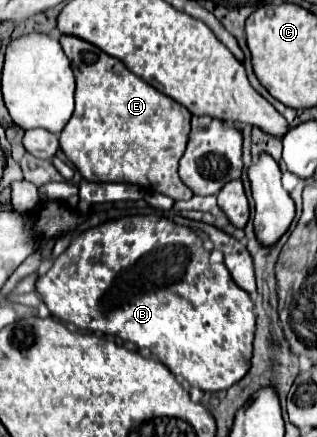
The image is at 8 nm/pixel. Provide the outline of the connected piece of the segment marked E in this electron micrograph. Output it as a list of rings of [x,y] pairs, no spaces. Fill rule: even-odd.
[[[60,35],[60,45],[68,59],[74,61],[72,69],[76,75],[76,109],[72,119],[60,133],[60,147],[64,149],[66,157],[80,169],[82,177],[96,183],[118,181],[134,183],[144,189],[152,187],[152,191],[164,193],[176,201],[190,199],[194,193],[178,177],[178,161],[184,155],[188,143],[192,113],[172,97],[160,93],[158,89],[136,77],[132,71],[128,71],[120,59],[98,53],[98,61],[94,61],[94,65],[86,65],[86,61],[82,61],[82,53],[78,53],[78,37]]]

